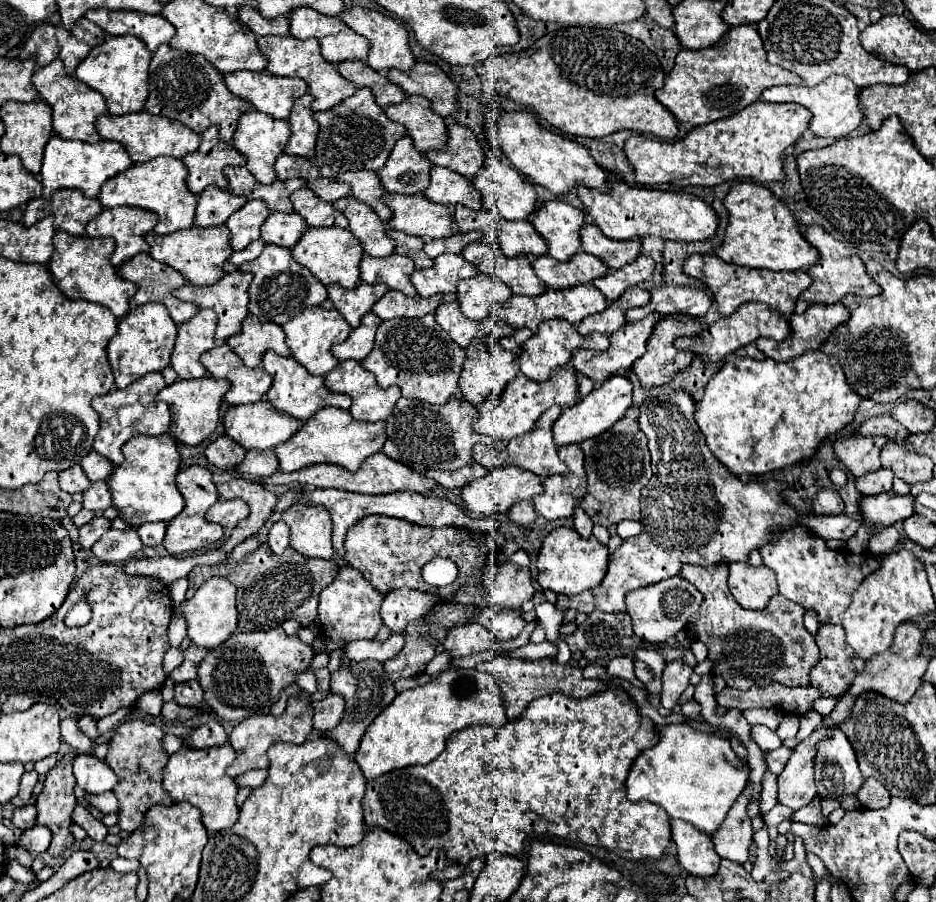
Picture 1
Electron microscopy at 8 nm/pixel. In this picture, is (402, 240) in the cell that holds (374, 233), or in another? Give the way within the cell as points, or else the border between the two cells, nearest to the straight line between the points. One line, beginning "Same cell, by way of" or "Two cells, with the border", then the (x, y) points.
Two cells, with the border (386, 229), (386, 235), (390, 239), (393, 239), (395, 241), (395, 252)

